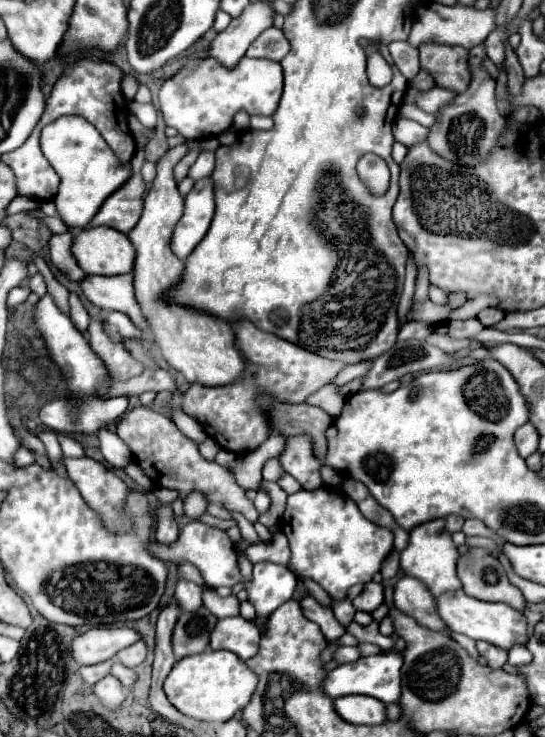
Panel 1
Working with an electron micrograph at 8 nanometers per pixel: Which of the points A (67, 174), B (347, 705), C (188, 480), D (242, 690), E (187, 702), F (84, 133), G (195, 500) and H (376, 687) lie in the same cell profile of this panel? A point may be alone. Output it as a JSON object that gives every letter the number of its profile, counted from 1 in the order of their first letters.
{"A":1,"B":2,"C":3,"D":4,"E":4,"F":1,"G":5,"H":6}

